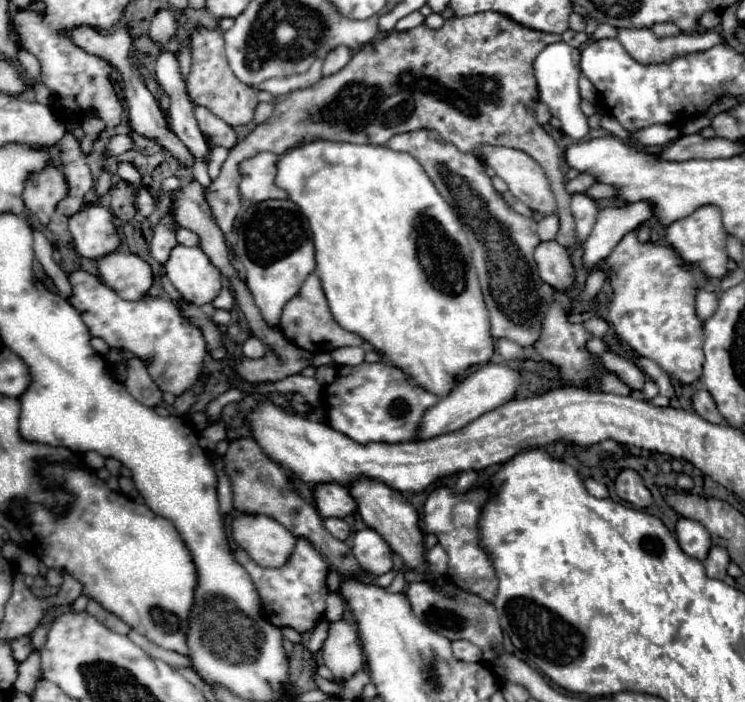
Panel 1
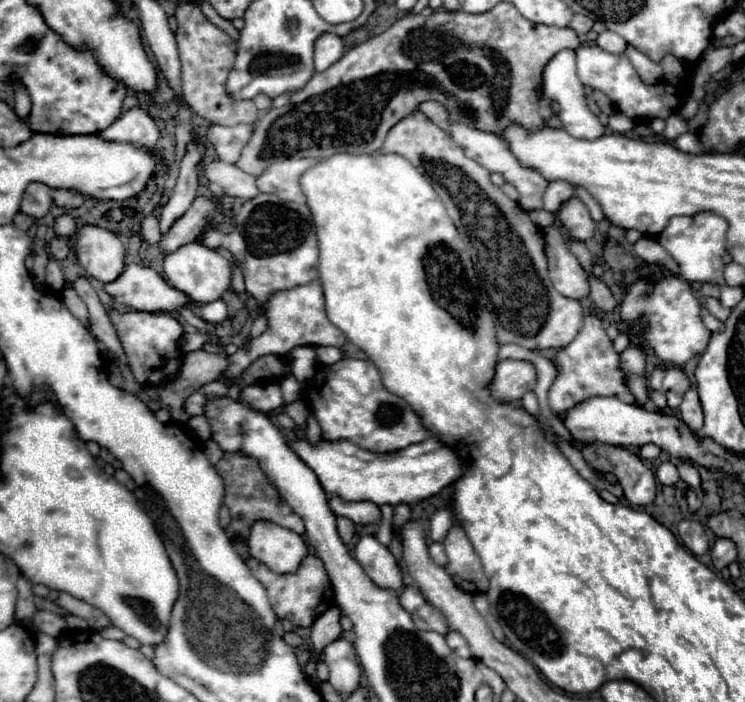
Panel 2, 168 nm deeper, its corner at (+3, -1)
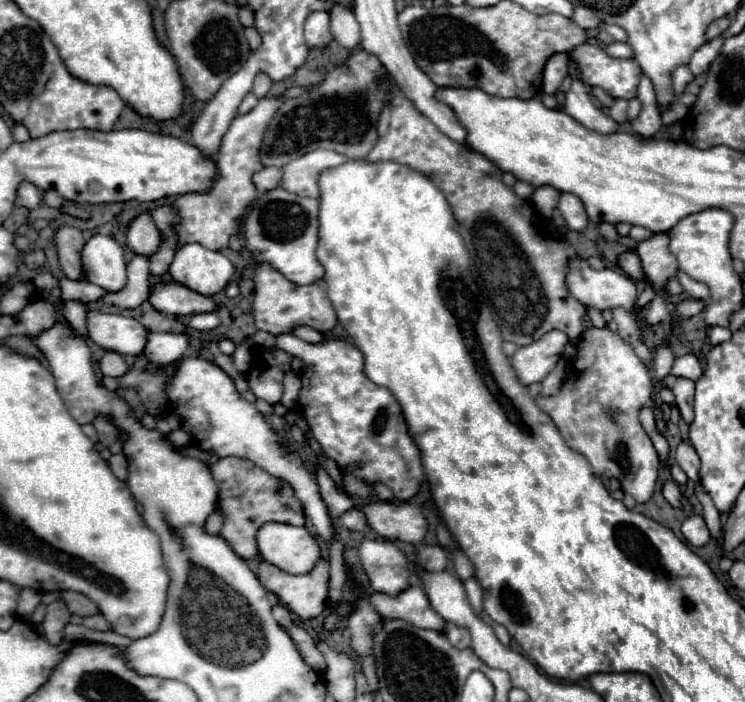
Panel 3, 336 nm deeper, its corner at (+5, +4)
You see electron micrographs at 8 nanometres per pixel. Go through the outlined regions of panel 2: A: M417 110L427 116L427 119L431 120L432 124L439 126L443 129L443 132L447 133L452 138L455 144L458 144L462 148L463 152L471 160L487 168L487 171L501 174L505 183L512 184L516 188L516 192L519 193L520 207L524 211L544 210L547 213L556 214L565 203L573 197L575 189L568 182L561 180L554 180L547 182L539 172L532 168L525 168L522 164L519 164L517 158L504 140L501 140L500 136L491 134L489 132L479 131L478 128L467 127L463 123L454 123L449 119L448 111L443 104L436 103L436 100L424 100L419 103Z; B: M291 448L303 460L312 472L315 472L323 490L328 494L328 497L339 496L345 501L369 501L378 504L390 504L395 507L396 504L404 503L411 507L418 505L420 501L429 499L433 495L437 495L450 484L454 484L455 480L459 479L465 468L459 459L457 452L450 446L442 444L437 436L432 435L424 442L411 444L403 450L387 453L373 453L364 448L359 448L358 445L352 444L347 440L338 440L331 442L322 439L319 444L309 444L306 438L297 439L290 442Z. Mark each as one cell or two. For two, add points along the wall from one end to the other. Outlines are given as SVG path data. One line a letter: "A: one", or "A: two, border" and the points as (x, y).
A: two, border (549, 182), (542, 193), (543, 209)
B: one

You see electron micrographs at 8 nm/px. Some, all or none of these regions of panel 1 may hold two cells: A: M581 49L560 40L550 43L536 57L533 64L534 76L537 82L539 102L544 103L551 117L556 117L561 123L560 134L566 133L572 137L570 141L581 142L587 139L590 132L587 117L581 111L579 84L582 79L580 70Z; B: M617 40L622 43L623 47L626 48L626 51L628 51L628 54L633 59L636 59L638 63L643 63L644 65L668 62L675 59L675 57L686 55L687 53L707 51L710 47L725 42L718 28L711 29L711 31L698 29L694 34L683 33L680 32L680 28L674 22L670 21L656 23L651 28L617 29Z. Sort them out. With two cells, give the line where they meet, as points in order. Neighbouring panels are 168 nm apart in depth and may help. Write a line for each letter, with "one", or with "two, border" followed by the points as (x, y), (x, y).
A: one
B: two, border (651, 27), (660, 37), (679, 32)

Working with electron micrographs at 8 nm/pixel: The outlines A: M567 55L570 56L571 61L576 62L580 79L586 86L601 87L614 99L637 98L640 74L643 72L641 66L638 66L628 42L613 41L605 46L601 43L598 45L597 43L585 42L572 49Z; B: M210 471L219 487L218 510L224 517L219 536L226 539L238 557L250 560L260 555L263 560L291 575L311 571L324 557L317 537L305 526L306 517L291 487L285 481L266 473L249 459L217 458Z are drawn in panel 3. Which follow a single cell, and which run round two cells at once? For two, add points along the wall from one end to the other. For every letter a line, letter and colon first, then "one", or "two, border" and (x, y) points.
A: two, border (604, 46), (603, 48), (615, 57), (633, 58)
B: two, border (304, 525), (278, 521), (265, 522), (255, 533), (258, 554)

